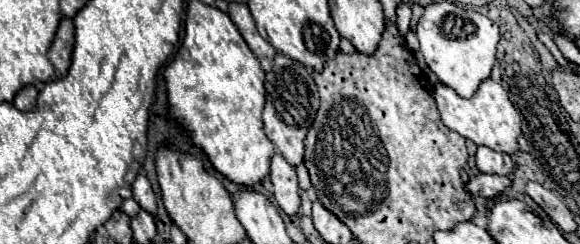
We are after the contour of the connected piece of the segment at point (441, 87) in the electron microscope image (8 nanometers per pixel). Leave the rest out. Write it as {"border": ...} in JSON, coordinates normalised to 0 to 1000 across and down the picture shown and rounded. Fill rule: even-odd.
{"border":[[[848,320],[834,328],[810,410],[790,393],[779,361],[755,336],[748,352],[748,410],[752,410],[762,500],[776,533],[800,557],[803,574],[814,574],[821,598],[838,598],[838,607],[848,607],[855,623],[872,623],[872,631],[883,631],[893,615],[890,574],[900,549],[900,475],[890,459],[886,426],[879,418],[876,377]]]}

